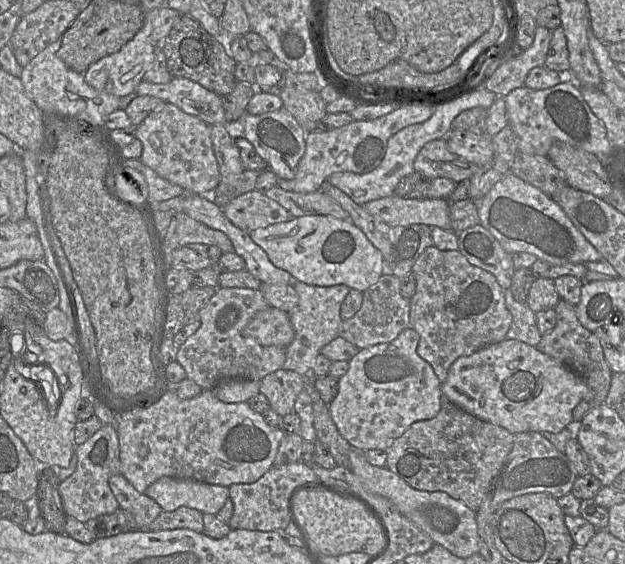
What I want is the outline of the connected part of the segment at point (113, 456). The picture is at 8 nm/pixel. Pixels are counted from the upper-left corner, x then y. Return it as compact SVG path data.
M104 424L87 441L76 446L77 467L74 473L58 487L63 509L67 516L86 523L100 515L110 514L119 508L110 486L109 478L121 474L120 447L115 427Z

